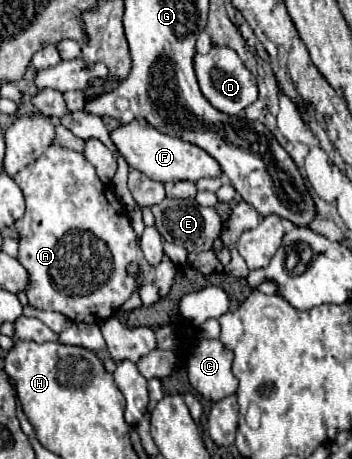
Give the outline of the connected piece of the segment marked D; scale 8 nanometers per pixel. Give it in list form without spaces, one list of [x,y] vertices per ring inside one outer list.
[[[211,45],[209,53],[205,53],[205,55],[195,53],[193,63],[195,63],[195,75],[199,79],[199,87],[201,87],[203,95],[205,95],[205,99],[215,109],[219,109],[219,111],[223,111],[227,115],[237,115],[257,99],[255,77],[243,65],[243,61],[239,59],[239,55],[233,49]]]

